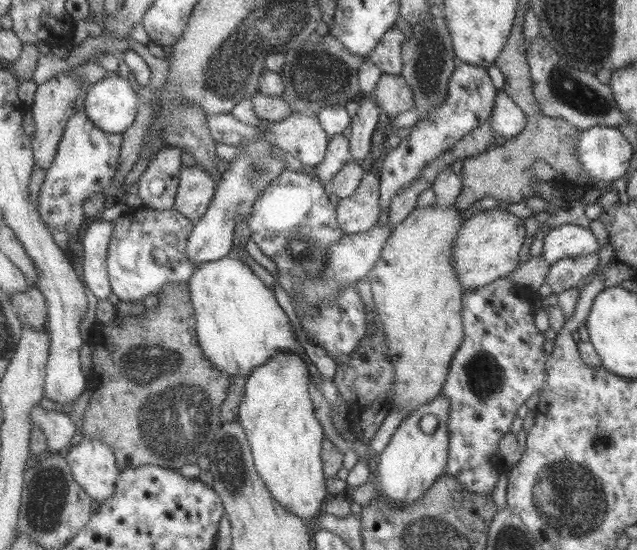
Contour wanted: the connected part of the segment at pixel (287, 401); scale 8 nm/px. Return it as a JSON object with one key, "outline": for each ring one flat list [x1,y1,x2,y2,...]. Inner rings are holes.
{"outline":[[291,352,275,354,273,358,255,367,245,379,243,397,239,402,237,421,243,426,253,453,254,466,274,500,289,509,289,512,300,518,303,523,315,522,315,518,324,513,324,502,330,497,326,491,322,460,319,457,324,439,323,428,315,418,312,402,308,394,309,377,314,376,311,368]]}

